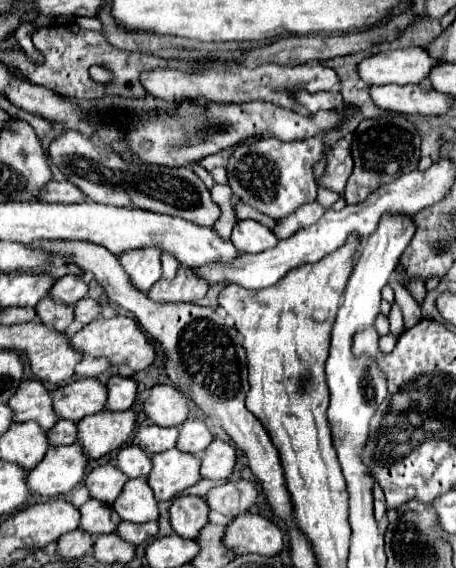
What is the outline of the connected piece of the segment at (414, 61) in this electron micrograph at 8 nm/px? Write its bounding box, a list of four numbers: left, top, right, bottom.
[358,46,440,84]

